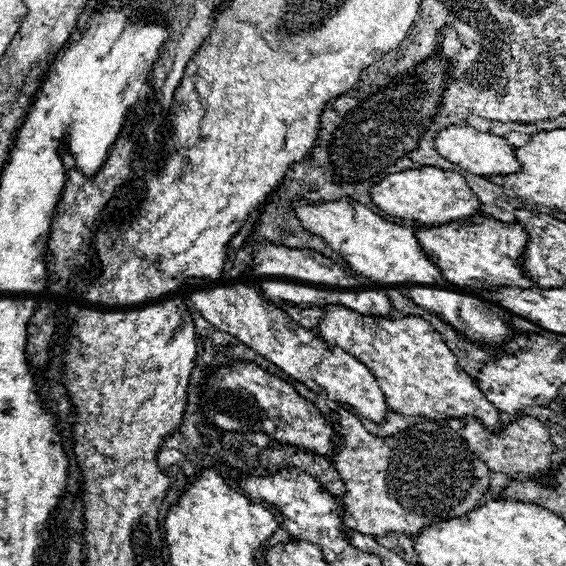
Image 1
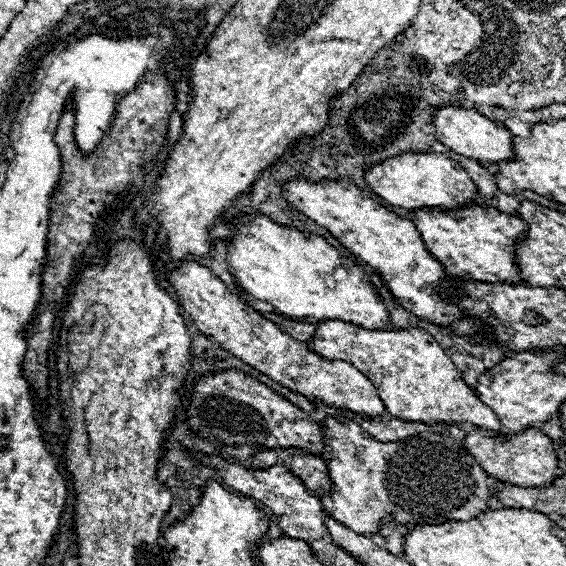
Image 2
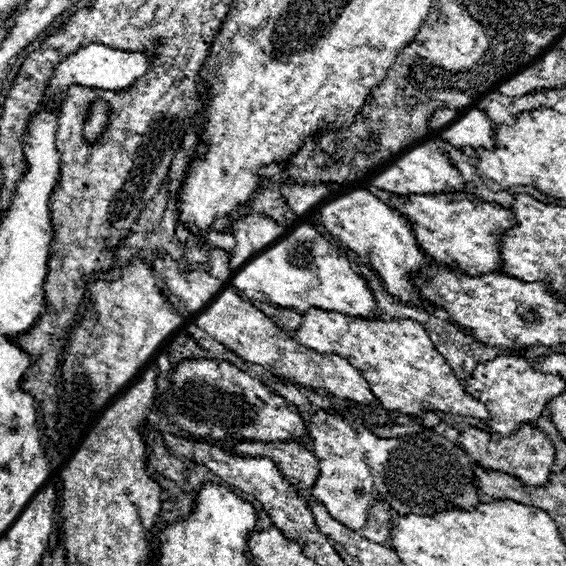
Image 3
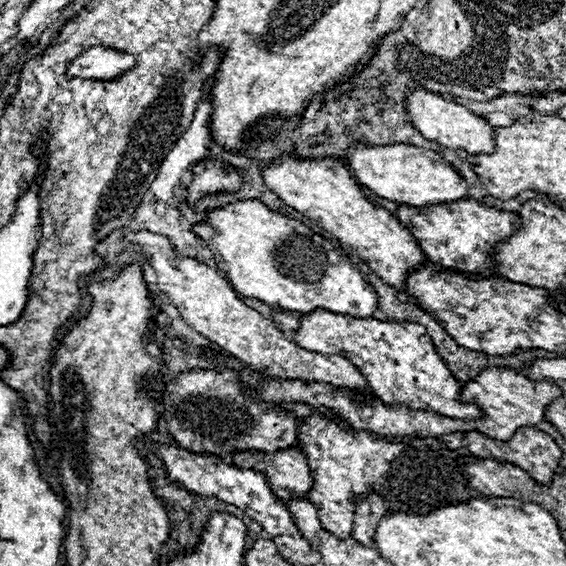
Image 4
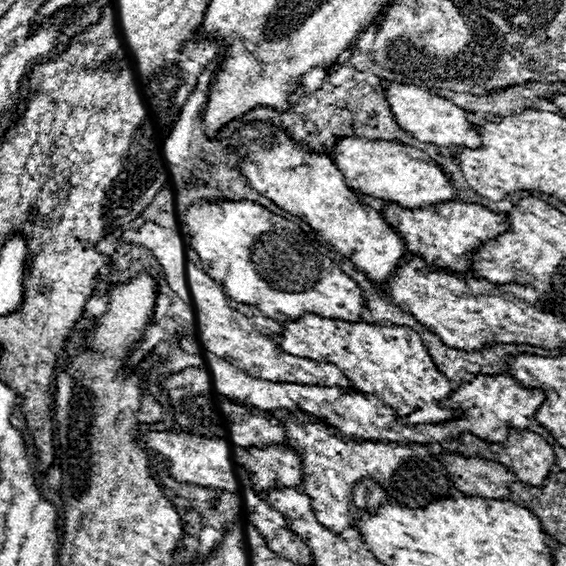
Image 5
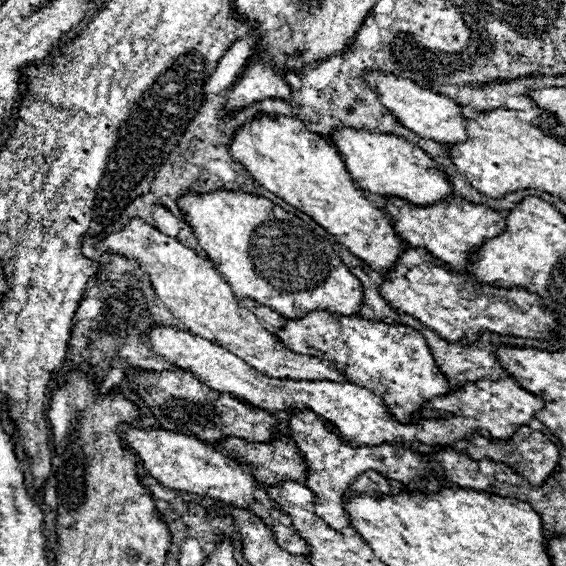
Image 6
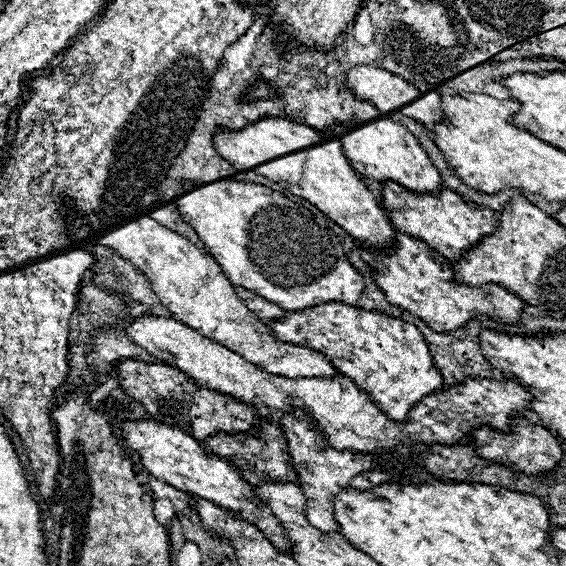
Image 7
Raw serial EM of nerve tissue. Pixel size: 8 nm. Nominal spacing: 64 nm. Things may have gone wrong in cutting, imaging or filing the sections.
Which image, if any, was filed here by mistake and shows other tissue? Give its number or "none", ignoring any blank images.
none

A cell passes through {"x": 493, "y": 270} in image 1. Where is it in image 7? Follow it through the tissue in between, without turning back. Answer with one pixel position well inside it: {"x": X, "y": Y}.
{"x": 449, "y": 223}

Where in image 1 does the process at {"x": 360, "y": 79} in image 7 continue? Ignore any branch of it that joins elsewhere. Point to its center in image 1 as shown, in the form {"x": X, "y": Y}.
{"x": 486, "y": 154}

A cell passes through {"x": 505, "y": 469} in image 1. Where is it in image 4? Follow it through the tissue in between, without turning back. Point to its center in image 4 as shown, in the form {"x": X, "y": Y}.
{"x": 535, "y": 452}

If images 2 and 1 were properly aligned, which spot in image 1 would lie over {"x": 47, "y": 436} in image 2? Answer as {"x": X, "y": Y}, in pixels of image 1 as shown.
{"x": 47, "y": 428}

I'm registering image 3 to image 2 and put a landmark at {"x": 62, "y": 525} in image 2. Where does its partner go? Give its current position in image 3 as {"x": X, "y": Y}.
{"x": 54, "y": 516}

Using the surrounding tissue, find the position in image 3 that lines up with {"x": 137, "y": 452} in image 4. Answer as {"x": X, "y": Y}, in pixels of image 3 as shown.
{"x": 127, "y": 437}

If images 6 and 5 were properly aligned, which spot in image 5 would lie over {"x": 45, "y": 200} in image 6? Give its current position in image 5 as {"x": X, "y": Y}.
{"x": 53, "y": 198}

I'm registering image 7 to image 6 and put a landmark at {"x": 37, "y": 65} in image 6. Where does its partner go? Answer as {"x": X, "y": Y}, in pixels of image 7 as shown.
{"x": 34, "y": 74}

